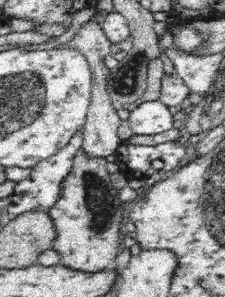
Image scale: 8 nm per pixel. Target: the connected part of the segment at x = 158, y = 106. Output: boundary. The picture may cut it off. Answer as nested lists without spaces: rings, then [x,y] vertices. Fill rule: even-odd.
[[[157,99],[138,105],[129,112],[127,120],[134,135],[152,137],[177,125],[172,116],[168,106]]]

